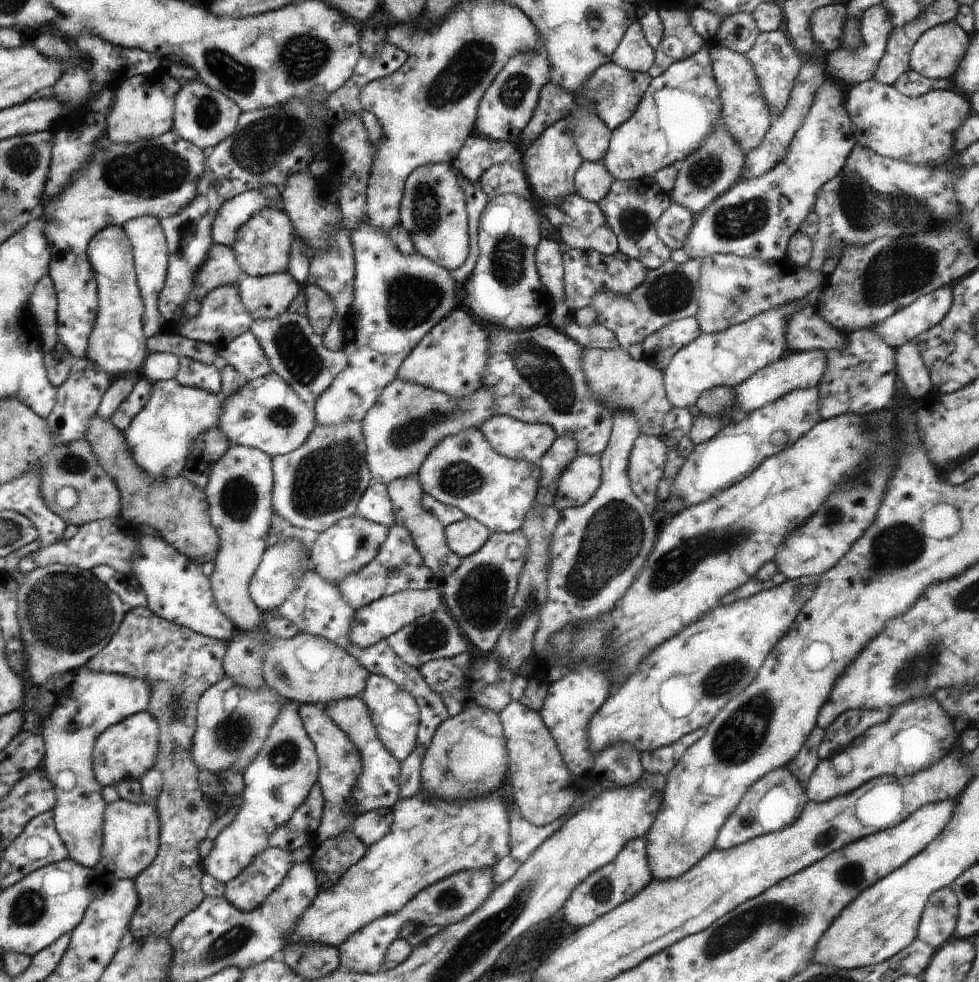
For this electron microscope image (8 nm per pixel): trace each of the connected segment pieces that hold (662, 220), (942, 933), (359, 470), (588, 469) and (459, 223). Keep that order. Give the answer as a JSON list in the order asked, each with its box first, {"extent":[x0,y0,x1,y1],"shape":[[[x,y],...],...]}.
[{"extent":[656,202,695,251],"shape":[[[670,202],[656,222],[656,236],[670,251],[682,249],[694,220],[695,216],[686,206]]]},{"extent":[917,888,958,950],"shape":[[[942,888],[928,900],[918,926],[917,938],[935,950],[948,943],[958,919],[958,900],[952,888]]]},{"extent":[271,420,373,534],"shape":[[[350,420],[346,424],[334,426],[317,424],[302,447],[274,459],[274,493],[271,495],[274,514],[299,529],[314,531],[316,534],[323,533],[344,518],[356,515],[359,502],[373,481],[367,466],[367,442],[363,436],[361,422]]]},{"extent":[553,455,601,512],"shape":[[[578,455],[558,482],[553,506],[560,512],[564,508],[583,506],[594,497],[601,484],[600,455]]]},{"extent":[404,164,470,272],"shape":[[[436,164],[420,166],[408,178],[408,194],[404,198],[404,230],[414,240],[415,249],[426,258],[452,272],[467,264],[470,253],[467,199],[456,178],[457,166]]]}]

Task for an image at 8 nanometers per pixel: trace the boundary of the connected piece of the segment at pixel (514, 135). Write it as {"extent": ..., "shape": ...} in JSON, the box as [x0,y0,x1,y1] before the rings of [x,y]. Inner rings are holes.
{"extent":[474,49,550,144],"shape":[[[541,49],[520,52],[512,56],[479,103],[478,121],[474,131],[492,141],[510,141],[519,144],[521,133],[538,106],[540,90],[549,82],[549,75],[550,64]]]}

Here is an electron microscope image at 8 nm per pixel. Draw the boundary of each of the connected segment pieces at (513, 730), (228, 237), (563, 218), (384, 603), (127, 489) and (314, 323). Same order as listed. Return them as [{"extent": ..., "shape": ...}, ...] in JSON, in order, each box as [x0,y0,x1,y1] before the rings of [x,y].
[{"extent":[498,700,578,827],"shape":[[[512,700],[507,709],[498,712],[498,716],[510,758],[506,777],[512,784],[512,797],[521,817],[538,827],[562,818],[576,800],[578,789],[539,712]]]},{"extent":[212,189,284,248],"shape":[[[258,189],[248,190],[224,202],[212,222],[214,242],[231,248],[240,226],[246,224],[254,214],[258,214],[264,208],[283,210],[284,204],[280,198],[270,202]]]},{"extent":[544,194,619,255],"shape":[[[570,194],[566,196],[566,200],[562,202],[562,206],[544,205],[545,217],[551,226],[558,230],[560,238],[570,246],[571,249],[579,249],[582,251],[594,250],[598,254],[612,255],[619,251],[616,236],[610,229],[602,210],[597,203],[584,200],[578,194]]]},{"extent":[350,589,443,648],"shape":[[[440,589],[429,590],[402,590],[400,593],[384,596],[379,601],[372,602],[363,608],[358,608],[350,626],[350,640],[354,646],[360,648],[368,648],[374,646],[378,642],[385,640],[390,634],[395,634],[406,624],[410,624],[412,620],[416,620],[418,616],[431,614],[437,609],[443,607]]]},{"extent":[85,418,221,563],"shape":[[[95,418],[85,439],[94,448],[104,471],[118,484],[122,496],[121,515],[124,519],[134,524],[136,528],[152,528],[156,535],[195,563],[214,562],[219,554],[221,543],[218,532],[212,526],[210,504],[207,502],[205,490],[200,490],[184,476],[175,478],[148,476],[132,458],[123,432],[120,432],[109,420]]]},{"extent":[304,285,335,337],"shape":[[[306,285],[304,294],[308,305],[307,318],[316,334],[322,337],[335,317],[335,300],[326,290],[315,285]]]}]

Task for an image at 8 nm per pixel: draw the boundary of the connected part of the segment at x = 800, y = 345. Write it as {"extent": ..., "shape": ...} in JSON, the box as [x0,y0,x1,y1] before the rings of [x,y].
{"extent":[786,303,847,350],"shape":[[[809,303],[798,310],[798,314],[794,312],[786,326],[786,345],[789,350],[840,350],[846,344],[847,334],[828,324]]]}

